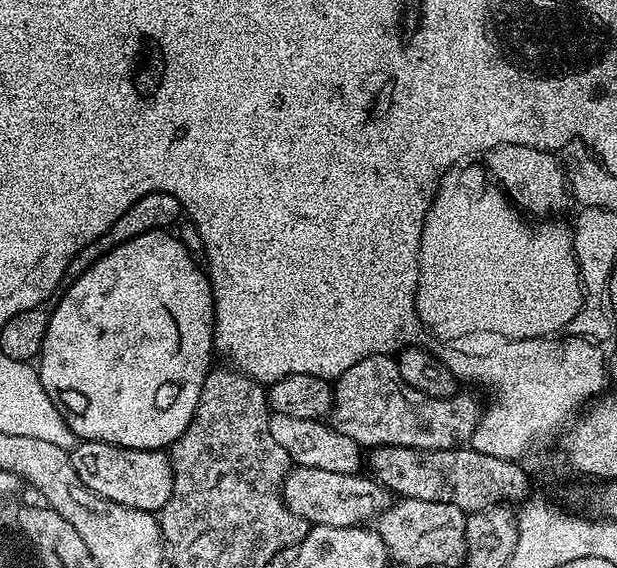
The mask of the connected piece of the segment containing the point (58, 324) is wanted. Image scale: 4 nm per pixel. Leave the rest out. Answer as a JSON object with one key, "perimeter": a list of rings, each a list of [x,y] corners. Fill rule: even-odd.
{"perimeter":[[[152,230],[146,234],[127,240],[116,246],[98,260],[91,269],[83,272],[68,284],[69,291],[52,307],[49,315],[47,336],[41,345],[39,373],[47,396],[65,415],[65,423],[73,429],[78,439],[90,442],[110,442],[123,448],[140,450],[165,450],[172,447],[173,441],[189,427],[195,408],[199,404],[201,389],[211,369],[209,357],[214,357],[213,345],[213,288],[209,284],[206,271],[197,267],[198,260],[187,247],[172,233],[165,230]]]}

